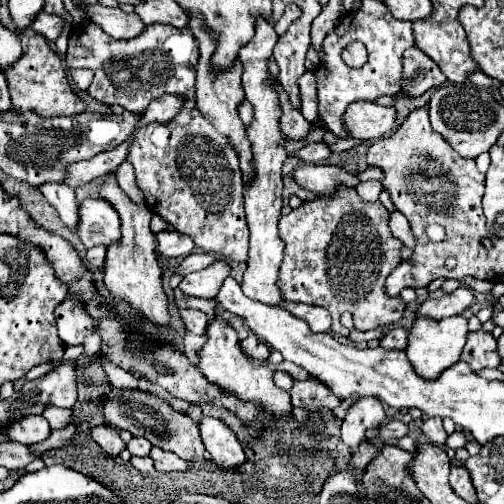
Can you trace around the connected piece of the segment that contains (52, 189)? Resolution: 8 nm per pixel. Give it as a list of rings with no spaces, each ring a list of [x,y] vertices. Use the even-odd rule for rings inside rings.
[[[43,183],[43,185],[37,185],[37,189],[59,211],[61,221],[71,231],[75,231],[75,217],[77,217],[77,207],[79,207],[75,191],[67,189],[67,185],[63,183]]]

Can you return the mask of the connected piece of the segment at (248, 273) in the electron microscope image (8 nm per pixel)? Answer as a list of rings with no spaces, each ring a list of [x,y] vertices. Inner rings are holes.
[[[259,17],[255,21],[255,37],[247,45],[243,45],[243,49],[239,49],[239,59],[243,63],[245,99],[255,109],[253,123],[247,127],[247,137],[251,141],[251,153],[253,153],[253,159],[251,159],[253,179],[245,185],[243,199],[245,199],[245,213],[247,213],[251,239],[249,239],[249,257],[247,257],[247,269],[243,273],[241,289],[247,297],[255,301],[263,301],[267,305],[277,305],[281,301],[279,289],[275,285],[275,277],[279,273],[279,261],[283,259],[283,241],[279,239],[277,221],[279,221],[279,213],[283,207],[281,167],[283,167],[283,161],[287,159],[287,151],[283,145],[285,137],[279,127],[281,105],[279,105],[279,95],[275,89],[277,81],[269,73],[269,59],[271,59],[275,43],[277,43],[277,33],[273,25]]]

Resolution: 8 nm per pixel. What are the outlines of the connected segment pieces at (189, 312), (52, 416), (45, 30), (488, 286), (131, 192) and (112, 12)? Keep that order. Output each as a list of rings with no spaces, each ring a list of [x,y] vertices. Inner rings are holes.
[[[181,309],[181,319],[187,327],[187,331],[195,333],[195,335],[203,335],[203,329],[207,329],[207,321],[209,317],[195,311],[195,309]]]
[[[49,405],[45,411],[43,411],[43,417],[47,417],[47,423],[51,425],[51,429],[63,429],[69,421],[69,415],[67,409],[59,409],[59,407],[53,407]]]
[[[39,11],[35,15],[35,19],[31,21],[31,25],[29,25],[29,29],[33,29],[39,35],[43,35],[49,43],[53,43],[59,37],[61,27],[63,27],[63,19],[59,19],[57,15],[49,15],[45,11]]]
[[[465,277],[463,283],[473,289],[473,291],[479,291],[479,293],[491,293],[493,289],[493,283],[491,281],[481,281],[481,279],[475,279],[475,277]]]
[[[123,161],[123,163],[117,167],[115,175],[117,175],[119,187],[121,187],[121,189],[123,189],[123,191],[125,191],[125,193],[135,201],[135,203],[143,205],[143,203],[145,203],[145,199],[143,199],[143,193],[139,193],[139,189],[137,189],[133,165],[131,165],[131,163],[127,163],[127,161]]]
[[[91,5],[87,7],[87,17],[95,21],[105,33],[109,33],[113,39],[131,39],[143,33],[145,23],[139,21],[137,13],[123,13],[119,7],[103,7],[103,5]]]

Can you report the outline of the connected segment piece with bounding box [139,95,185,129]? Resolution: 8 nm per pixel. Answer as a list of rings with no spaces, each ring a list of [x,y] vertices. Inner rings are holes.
[[[171,95],[171,97],[159,97],[159,101],[151,101],[151,105],[147,107],[147,113],[143,113],[143,121],[139,121],[139,129],[147,123],[167,123],[171,121],[179,109],[183,107],[185,97],[179,95]]]

